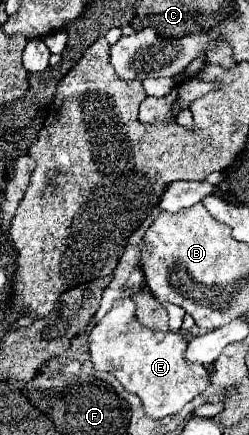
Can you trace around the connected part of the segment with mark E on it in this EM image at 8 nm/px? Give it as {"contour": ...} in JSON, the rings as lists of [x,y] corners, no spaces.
{"contour":[[[130,296],[118,298],[110,312],[96,324],[88,336],[88,352],[96,370],[114,374],[122,386],[142,398],[144,410],[152,418],[176,414],[198,392],[208,386],[208,372],[204,366],[190,366],[184,362],[186,340],[174,332],[152,332],[136,318],[136,304]]]}

